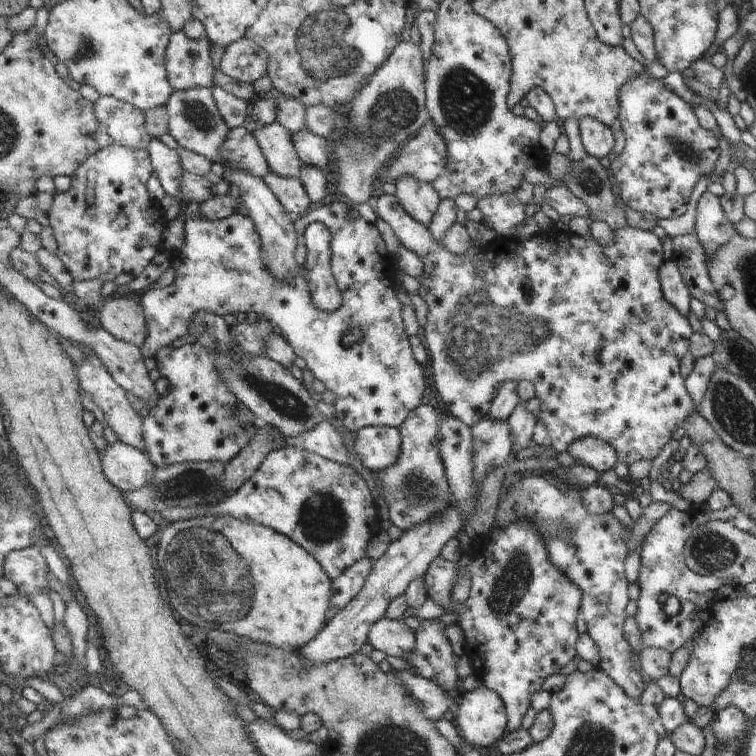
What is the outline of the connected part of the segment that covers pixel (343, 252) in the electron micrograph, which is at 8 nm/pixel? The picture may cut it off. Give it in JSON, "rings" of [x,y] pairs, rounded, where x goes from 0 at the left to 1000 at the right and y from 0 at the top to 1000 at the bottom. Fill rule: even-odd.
{"rings":[[[202,184],[193,196],[201,204],[204,230],[212,239],[217,254],[237,267],[245,284],[243,321],[222,332],[230,356],[229,373],[210,382],[190,385],[185,401],[190,405],[196,446],[187,463],[194,475],[205,475],[212,463],[245,442],[250,442],[259,417],[269,410],[287,417],[316,415],[336,411],[340,417],[360,423],[364,435],[388,458],[389,464],[405,480],[415,500],[422,501],[430,513],[443,524],[440,536],[452,561],[463,571],[474,571],[483,565],[513,563],[529,566],[541,549],[560,536],[562,524],[562,497],[560,487],[552,481],[544,455],[538,451],[538,437],[533,426],[533,405],[525,398],[522,373],[528,370],[529,357],[522,356],[522,344],[515,339],[509,317],[499,304],[493,290],[483,279],[467,280],[459,269],[440,267],[414,276],[393,288],[392,299],[397,313],[403,303],[414,295],[427,295],[438,306],[439,361],[455,392],[454,405],[443,413],[431,414],[422,410],[411,394],[407,368],[398,360],[377,374],[366,372],[349,348],[347,317],[339,296],[329,284],[315,280],[299,290],[272,290],[265,276],[266,269],[243,267],[241,231],[243,220],[234,198],[224,196],[213,185]],[[476,435],[476,451],[466,456],[456,455],[455,442]]]}

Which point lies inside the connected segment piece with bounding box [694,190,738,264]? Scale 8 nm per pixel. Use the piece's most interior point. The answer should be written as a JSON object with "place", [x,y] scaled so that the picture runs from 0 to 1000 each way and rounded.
{"place":[942,302]}

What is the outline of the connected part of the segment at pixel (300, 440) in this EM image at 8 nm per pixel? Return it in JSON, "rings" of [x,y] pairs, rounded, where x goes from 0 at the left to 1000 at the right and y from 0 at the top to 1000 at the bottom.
{"rings":[[[434,557],[393,579],[381,579],[381,590],[398,591],[417,601],[437,606],[452,615],[462,615],[462,597],[451,573]]]}

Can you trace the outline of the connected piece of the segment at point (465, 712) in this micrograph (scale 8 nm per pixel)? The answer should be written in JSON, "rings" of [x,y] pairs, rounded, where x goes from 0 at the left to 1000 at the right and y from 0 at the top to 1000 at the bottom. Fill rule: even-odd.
{"rings":[[[636,906],[603,927],[598,955],[619,988],[647,988],[668,968],[665,935],[659,918]]]}

